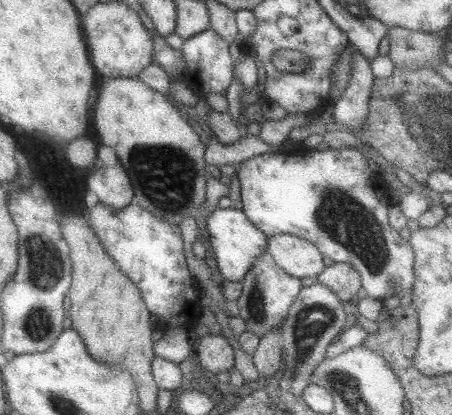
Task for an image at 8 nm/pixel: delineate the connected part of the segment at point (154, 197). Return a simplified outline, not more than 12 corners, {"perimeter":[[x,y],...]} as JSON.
{"perimeter":[[101,78],[93,123],[133,201],[167,223],[205,201],[206,146],[138,78]]}

